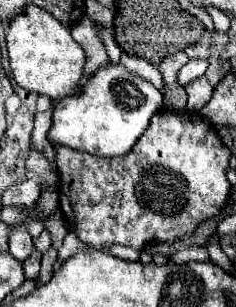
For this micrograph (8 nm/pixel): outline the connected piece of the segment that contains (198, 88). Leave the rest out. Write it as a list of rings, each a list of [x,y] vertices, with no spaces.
[[[202,76],[198,80],[192,80],[188,86],[186,86],[186,92],[188,92],[187,108],[189,111],[199,111],[210,100],[212,96],[212,86],[208,84],[208,80]]]

